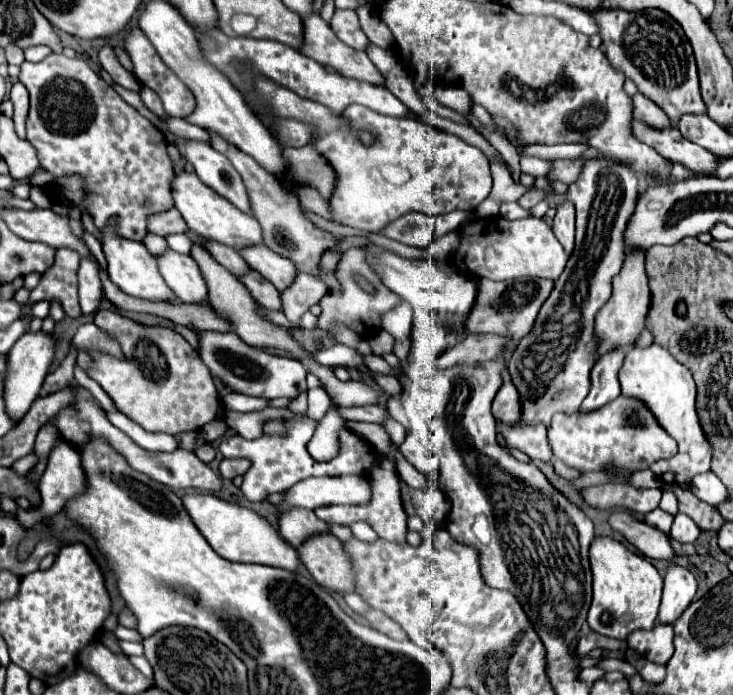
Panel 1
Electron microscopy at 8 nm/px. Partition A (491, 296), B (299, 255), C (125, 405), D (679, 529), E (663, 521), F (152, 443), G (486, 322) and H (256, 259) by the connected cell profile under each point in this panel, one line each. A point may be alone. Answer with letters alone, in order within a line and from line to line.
A G
B
C
D
E
F
H

